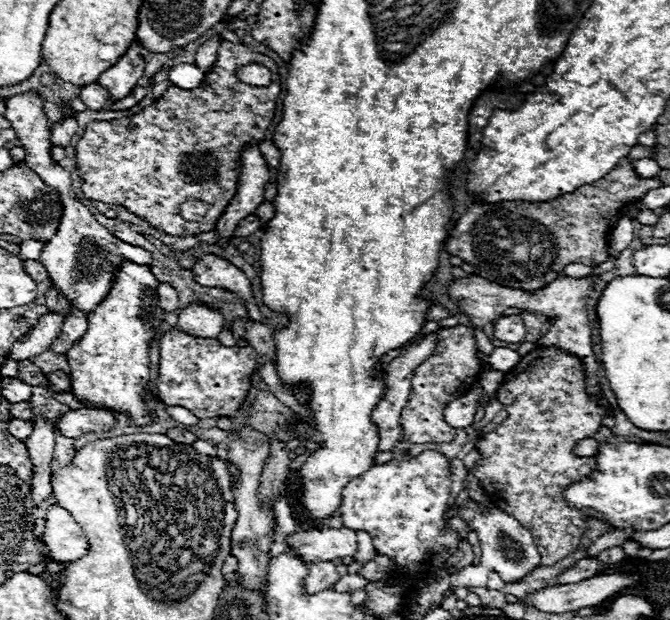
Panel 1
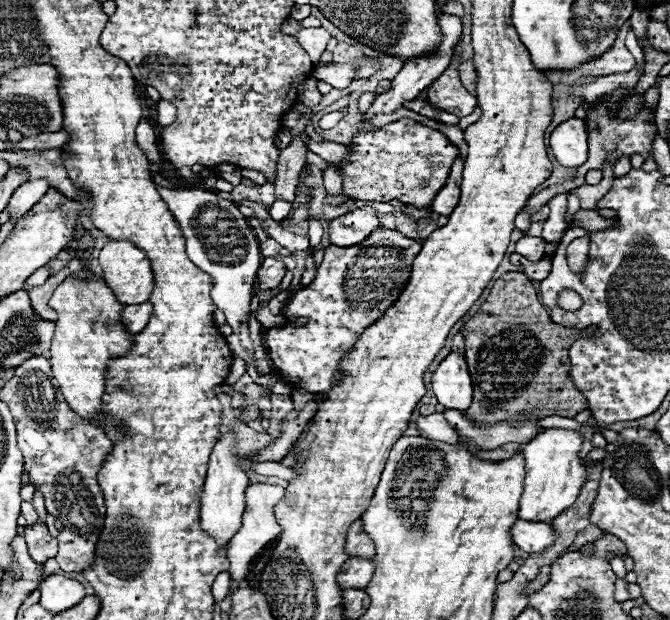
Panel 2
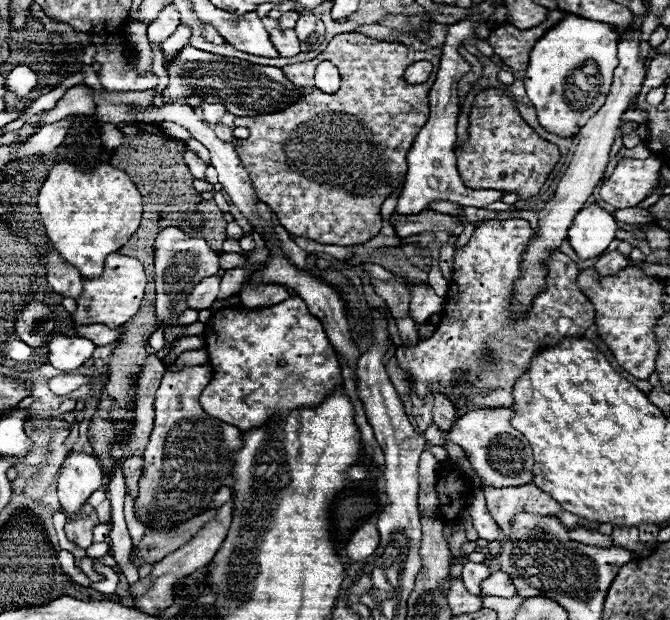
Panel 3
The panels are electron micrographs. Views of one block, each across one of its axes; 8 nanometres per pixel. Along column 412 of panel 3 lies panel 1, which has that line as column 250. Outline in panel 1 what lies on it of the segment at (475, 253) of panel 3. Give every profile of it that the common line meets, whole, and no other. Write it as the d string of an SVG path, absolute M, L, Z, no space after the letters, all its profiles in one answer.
M170 328L160 338L160 372L156 382L158 400L166 406L182 406L198 418L230 416L246 400L254 370L254 348L224 346L218 340L190 336L180 328Z

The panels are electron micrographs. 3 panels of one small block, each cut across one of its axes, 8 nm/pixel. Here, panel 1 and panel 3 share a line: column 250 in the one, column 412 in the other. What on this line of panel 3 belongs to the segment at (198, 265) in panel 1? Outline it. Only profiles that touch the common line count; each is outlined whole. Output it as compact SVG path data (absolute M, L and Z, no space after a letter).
M414 284L412 286L412 310L410 310L410 318L416 324L424 324L428 322L428 318L432 314L438 314L444 310L444 298L436 296L436 292L430 286L420 286Z

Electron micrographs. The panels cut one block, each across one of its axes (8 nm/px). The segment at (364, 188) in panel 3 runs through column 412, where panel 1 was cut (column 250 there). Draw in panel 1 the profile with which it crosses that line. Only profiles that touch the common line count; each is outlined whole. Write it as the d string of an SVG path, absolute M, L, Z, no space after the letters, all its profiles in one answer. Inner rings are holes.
M224 40L214 68L204 76L198 88L184 90L170 86L152 106L132 118L92 122L86 126L76 144L82 196L124 206L166 234L188 236L214 230L216 220L236 194L240 152L246 144L258 144L266 136L278 94L280 76L276 62L266 54ZM252 62L270 68L270 86L250 86L234 76L240 66ZM188 200L206 202L206 212L200 222L180 216L180 204Z

